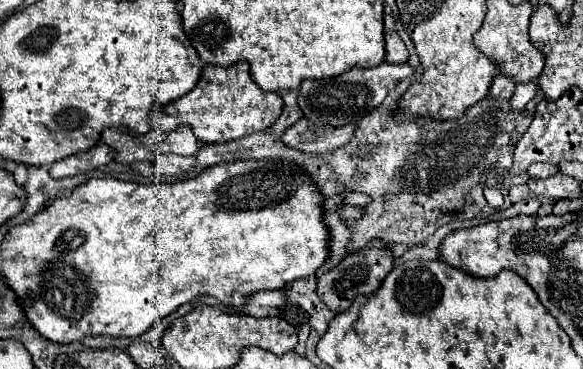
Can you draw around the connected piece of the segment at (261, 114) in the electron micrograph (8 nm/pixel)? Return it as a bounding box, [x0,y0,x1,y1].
[154,62,283,142]

